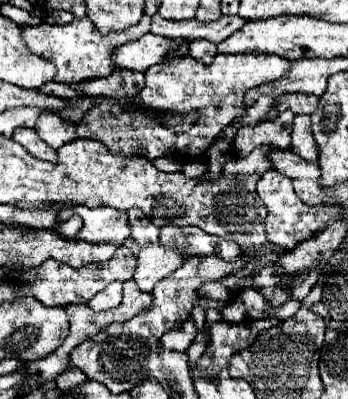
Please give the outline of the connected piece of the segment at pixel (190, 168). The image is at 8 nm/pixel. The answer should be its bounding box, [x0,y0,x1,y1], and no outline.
[182,162,206,178]

